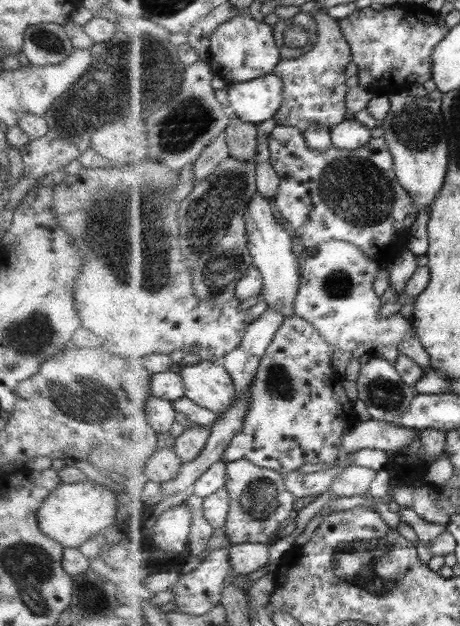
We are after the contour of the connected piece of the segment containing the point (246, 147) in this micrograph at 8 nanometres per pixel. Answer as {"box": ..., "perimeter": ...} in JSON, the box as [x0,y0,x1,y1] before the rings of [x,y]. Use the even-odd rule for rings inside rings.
{"box":[226,115,258,161],"perimeter":[[[233,115],[226,133],[231,157],[241,161],[253,161],[258,157],[258,124]]]}

